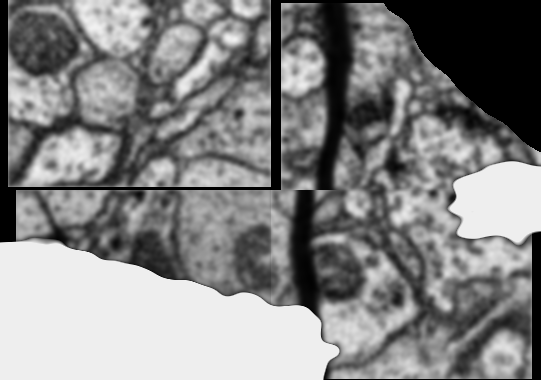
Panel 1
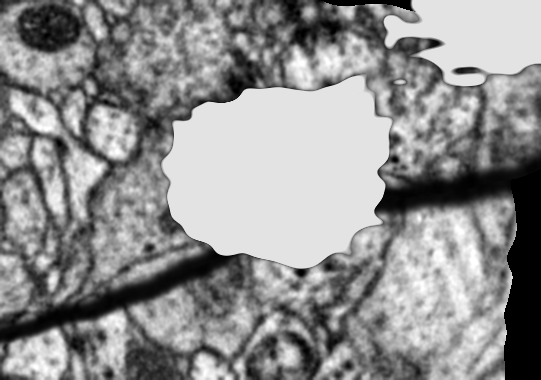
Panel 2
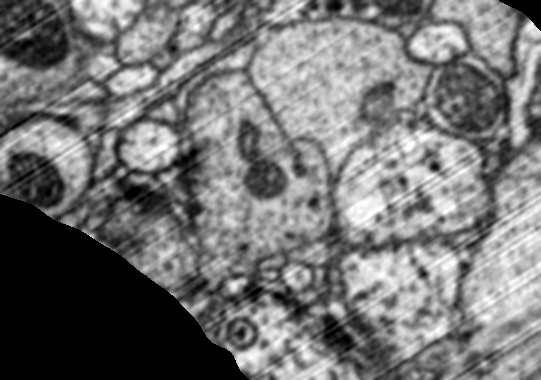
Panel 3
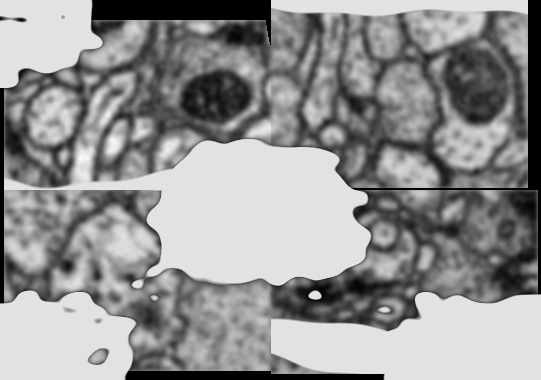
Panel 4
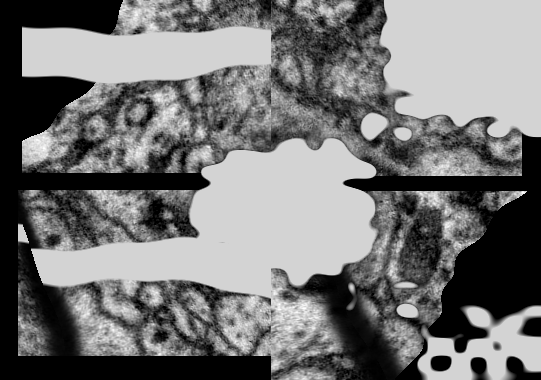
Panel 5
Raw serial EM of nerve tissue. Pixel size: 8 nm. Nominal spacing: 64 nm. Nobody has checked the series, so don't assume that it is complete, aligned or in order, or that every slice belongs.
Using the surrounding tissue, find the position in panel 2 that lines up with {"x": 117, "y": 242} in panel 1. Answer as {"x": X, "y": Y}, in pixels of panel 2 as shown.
{"x": 103, "y": 360}

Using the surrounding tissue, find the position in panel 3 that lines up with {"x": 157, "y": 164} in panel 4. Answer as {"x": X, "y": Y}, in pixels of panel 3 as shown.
{"x": 120, "y": 29}

